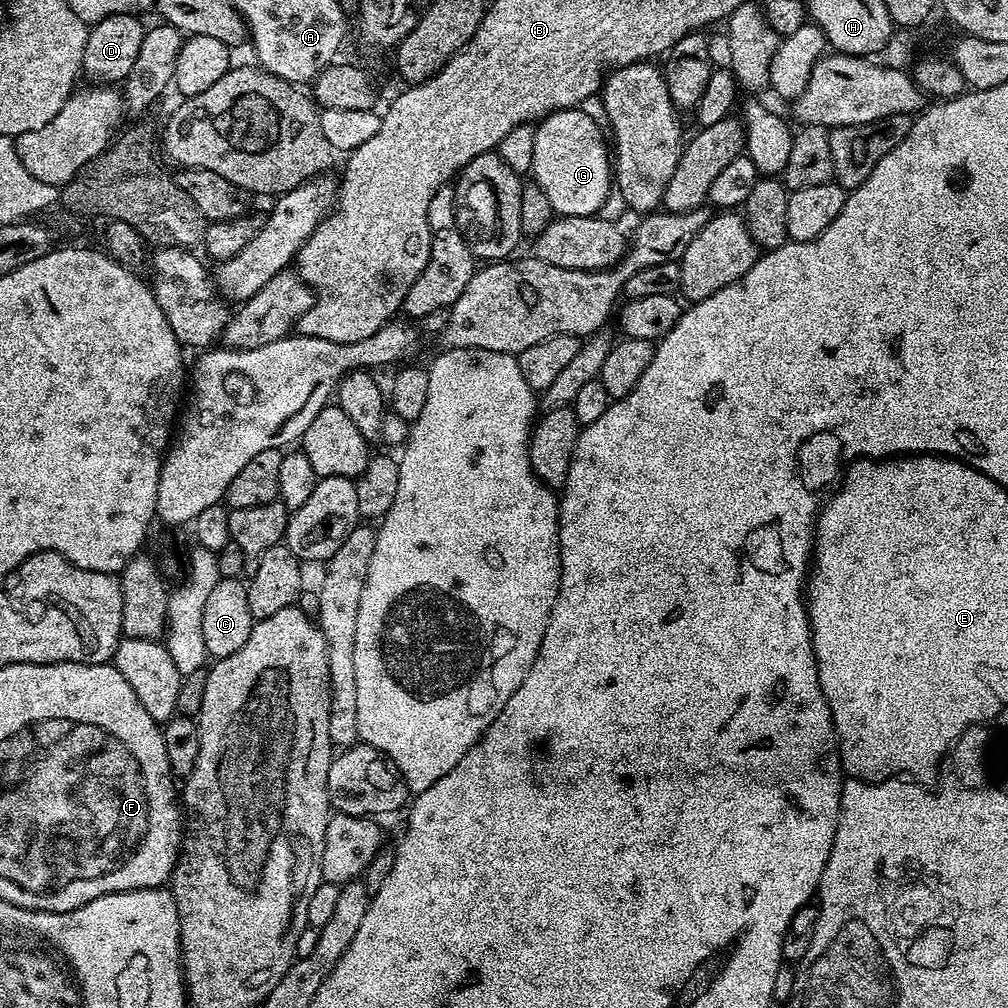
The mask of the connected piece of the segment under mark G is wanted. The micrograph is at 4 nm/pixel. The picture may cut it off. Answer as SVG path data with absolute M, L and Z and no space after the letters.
M579 107L552 112L535 125L531 179L542 188L556 216L595 216L614 188L610 144L601 125Z

